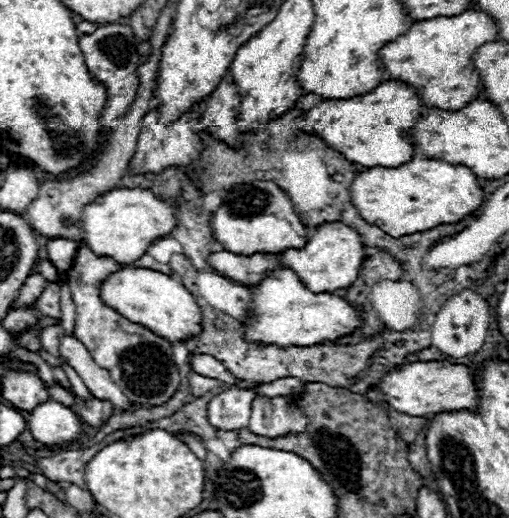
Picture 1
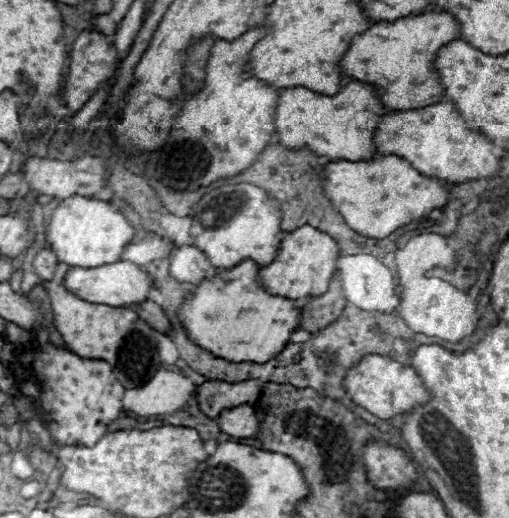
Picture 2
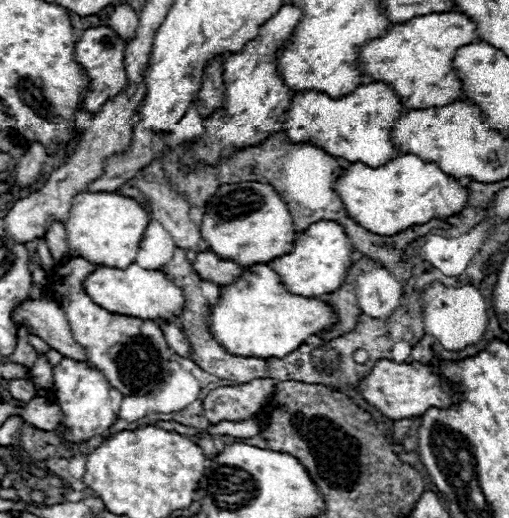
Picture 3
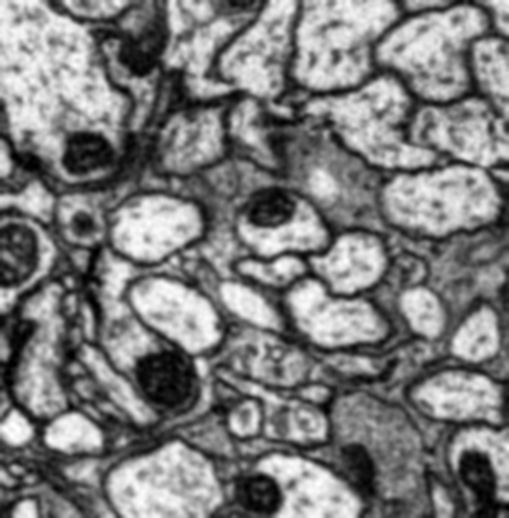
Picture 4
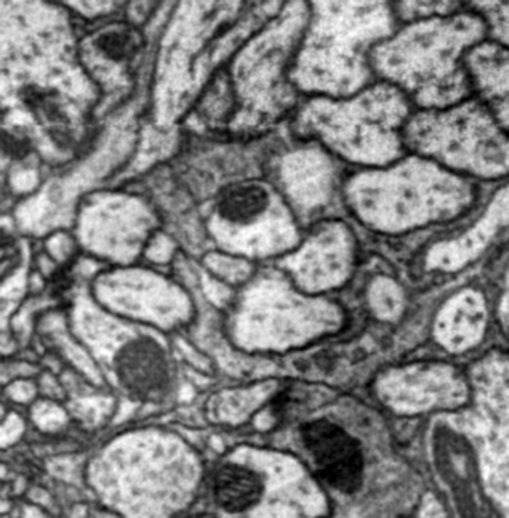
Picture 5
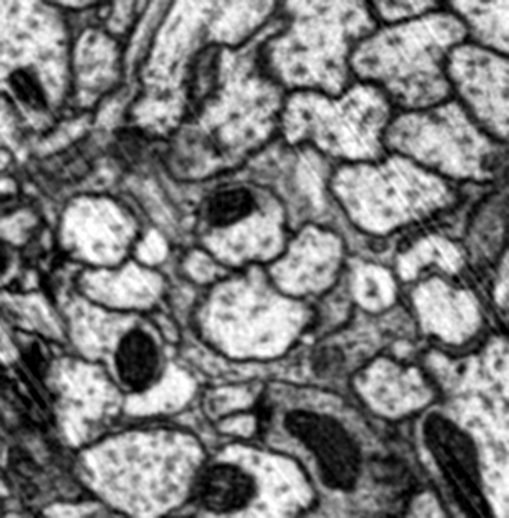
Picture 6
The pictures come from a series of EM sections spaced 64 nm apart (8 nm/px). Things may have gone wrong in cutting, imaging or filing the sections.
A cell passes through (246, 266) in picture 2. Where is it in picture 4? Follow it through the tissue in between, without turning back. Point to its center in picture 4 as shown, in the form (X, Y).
(332, 323)

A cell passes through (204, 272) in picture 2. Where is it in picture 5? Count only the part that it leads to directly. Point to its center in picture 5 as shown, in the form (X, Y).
(239, 271)

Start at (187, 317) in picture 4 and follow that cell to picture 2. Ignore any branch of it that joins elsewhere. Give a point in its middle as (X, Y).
(122, 285)

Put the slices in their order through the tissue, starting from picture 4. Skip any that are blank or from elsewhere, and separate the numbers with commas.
4, 1, 5, 3, 6, 2

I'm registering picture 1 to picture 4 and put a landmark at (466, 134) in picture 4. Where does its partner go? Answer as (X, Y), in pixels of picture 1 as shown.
(483, 140)

